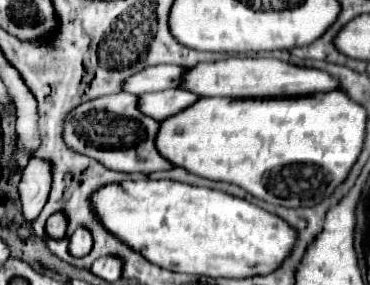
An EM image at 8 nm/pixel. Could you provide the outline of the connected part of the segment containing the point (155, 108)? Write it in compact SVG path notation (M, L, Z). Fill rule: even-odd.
M163 90L163 92L153 92L153 94L143 94L139 96L139 108L143 108L143 112L147 112L147 116L155 116L155 120L167 120L179 112L183 112L183 108L193 106L201 96L197 96L195 92L189 90Z

